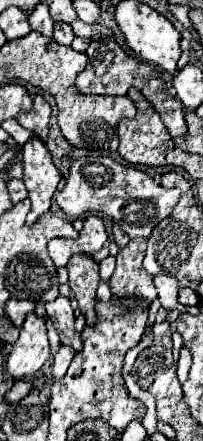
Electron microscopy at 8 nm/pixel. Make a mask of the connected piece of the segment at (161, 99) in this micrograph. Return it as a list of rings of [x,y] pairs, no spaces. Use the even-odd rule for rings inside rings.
[[[101,39],[97,43],[91,43],[85,53],[89,57],[87,67],[75,79],[75,85],[81,93],[87,93],[87,95],[125,95],[129,91],[129,87],[135,87],[157,109],[157,113],[161,115],[163,123],[167,125],[171,137],[179,137],[179,135],[187,133],[183,105],[179,103],[179,99],[175,95],[169,93],[169,89],[165,89],[165,83],[163,83],[157,67],[153,67],[141,59],[131,57],[129,53],[125,53],[125,49],[117,41],[109,41],[109,39]]]

